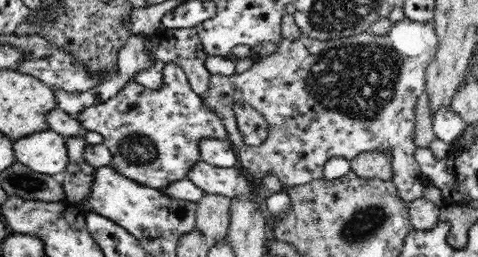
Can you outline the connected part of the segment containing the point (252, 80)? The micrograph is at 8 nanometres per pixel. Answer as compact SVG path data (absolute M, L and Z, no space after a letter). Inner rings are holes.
M404 17L391 24L388 34L375 36L363 33L357 36L332 40L313 40L302 36L296 41L282 40L274 54L257 57L245 72L232 76L212 74L207 93L203 96L207 106L228 131L231 144L244 170L257 181L268 175L276 175L286 188L305 185L323 178L325 162L330 158L346 158L351 161L359 154L370 151L392 153L392 181L398 195L410 203L422 198L422 190L428 179L421 172L413 157L415 130L415 104L425 92L425 70L434 60L438 48L438 36L433 21L420 22ZM234 104L247 104L255 108L268 123L268 136L260 146L244 142L236 124Z

